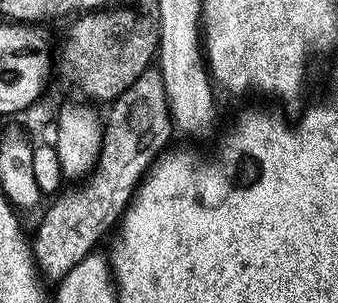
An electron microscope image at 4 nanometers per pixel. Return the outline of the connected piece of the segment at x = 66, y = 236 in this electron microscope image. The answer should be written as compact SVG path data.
M159 69L144 70L142 76L138 76L138 80L130 84L130 88L126 88L126 92L112 99L108 109L110 109L108 114L106 112L104 116L101 152L98 155L95 169L88 174L76 192L71 195L61 193L58 196L61 197L47 208L30 242L37 271L46 280L47 278L52 280L54 284L64 279L66 273L76 267L86 255L93 253L100 237L109 229L110 232L119 223L144 174L148 172L152 162L169 147L168 142L172 134L174 135L166 88Z

